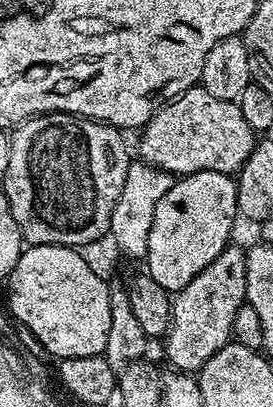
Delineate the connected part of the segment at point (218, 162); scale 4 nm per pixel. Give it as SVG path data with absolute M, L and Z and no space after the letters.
M202 85L193 86L177 95L167 106L159 105L150 116L150 121L141 127L142 139L138 142L137 157L148 166L154 166L157 170L166 170L175 176L185 176L196 172L220 172L231 176L237 175L248 156L254 150L256 132L248 128L244 116L240 112L237 102L228 100L216 100L212 92L208 92Z

